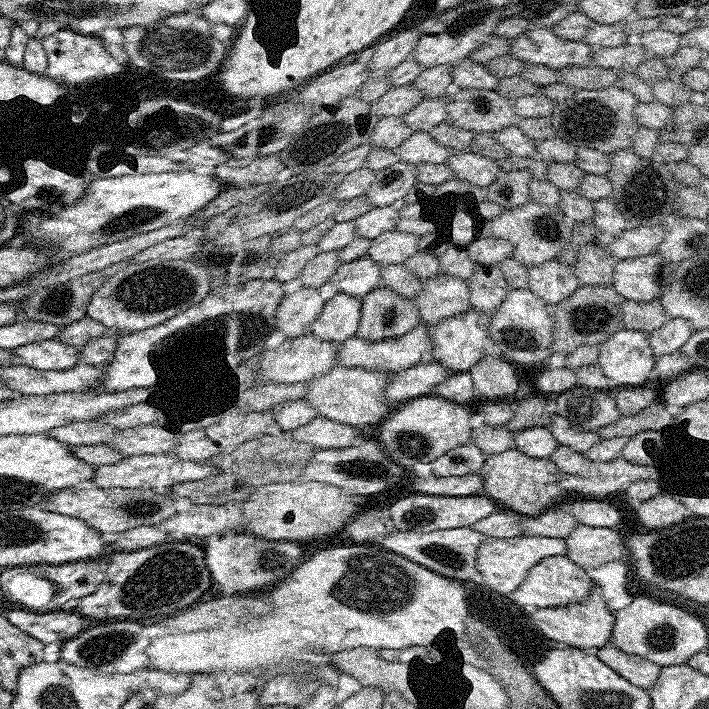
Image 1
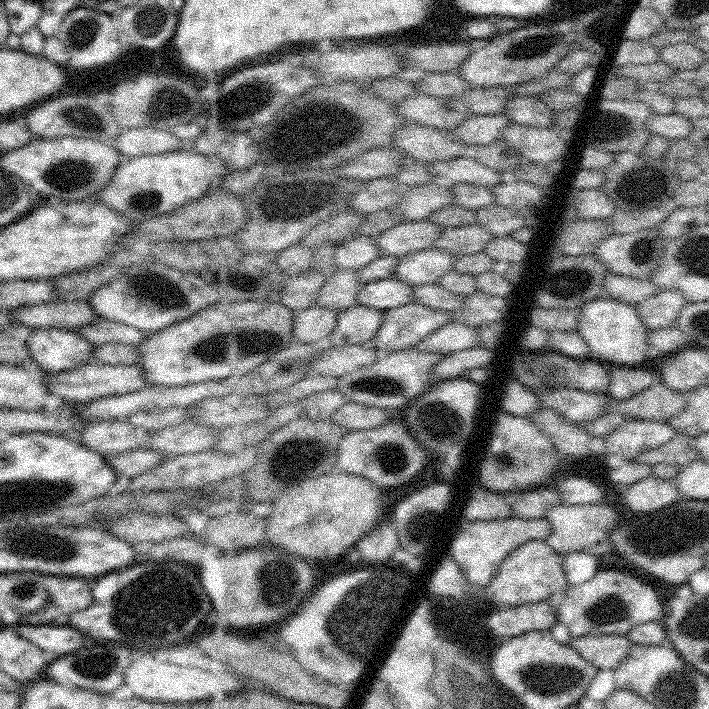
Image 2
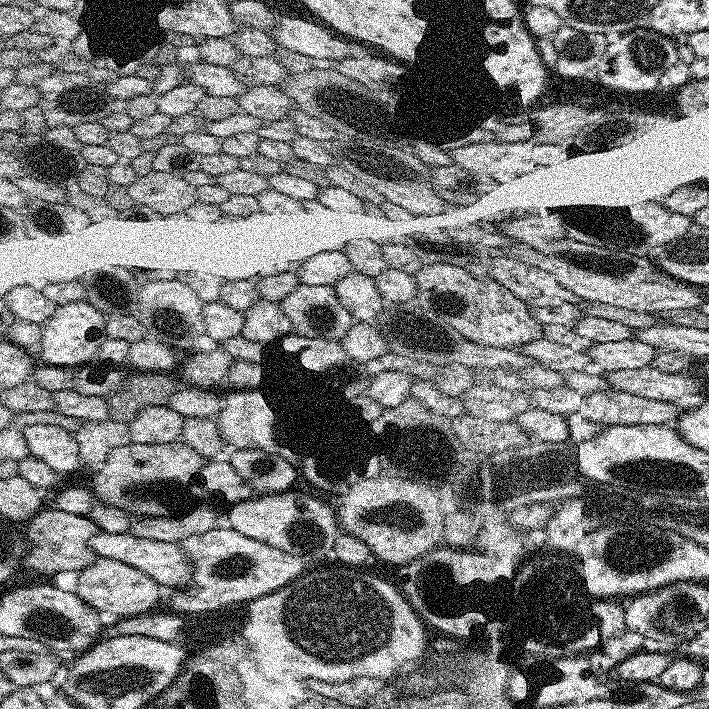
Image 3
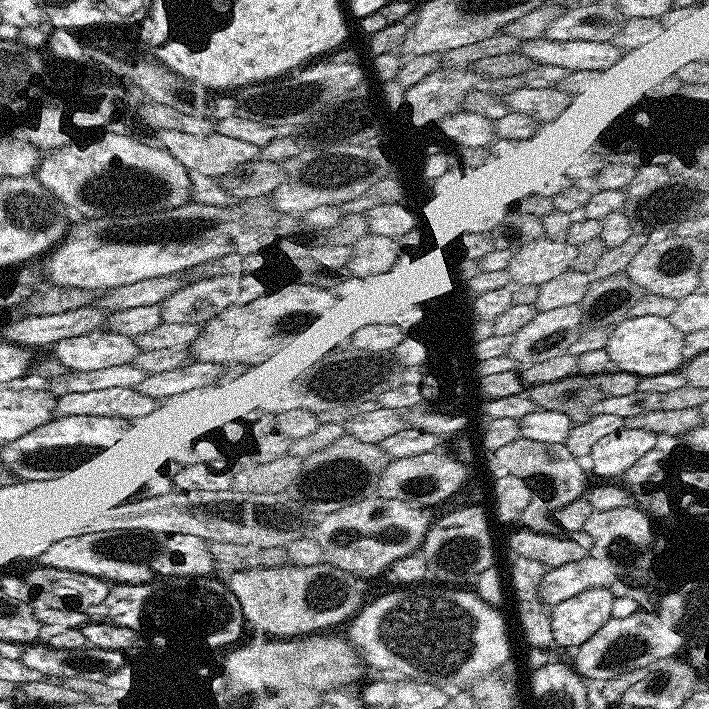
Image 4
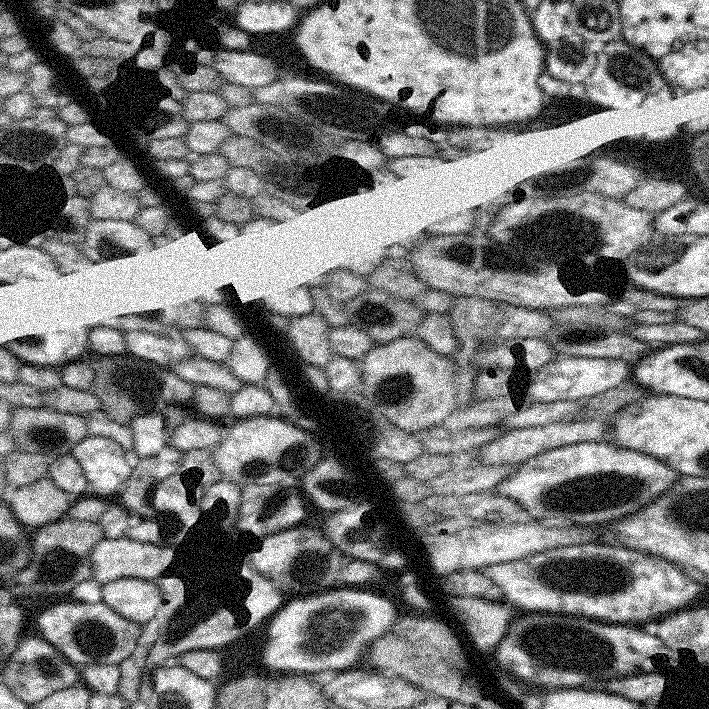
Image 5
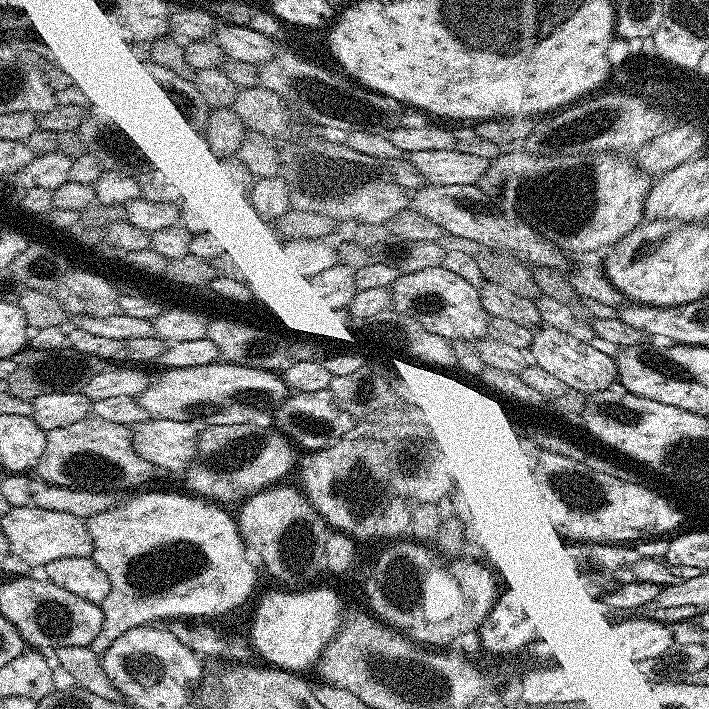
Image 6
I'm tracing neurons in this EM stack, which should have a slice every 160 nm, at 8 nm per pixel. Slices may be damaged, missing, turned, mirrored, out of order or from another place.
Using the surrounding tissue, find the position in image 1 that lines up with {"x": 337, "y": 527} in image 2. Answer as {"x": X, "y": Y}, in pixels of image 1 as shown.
{"x": 333, "y": 520}

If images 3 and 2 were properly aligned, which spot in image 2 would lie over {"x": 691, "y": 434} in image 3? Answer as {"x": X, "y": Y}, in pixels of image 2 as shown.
{"x": 17, "y": 445}

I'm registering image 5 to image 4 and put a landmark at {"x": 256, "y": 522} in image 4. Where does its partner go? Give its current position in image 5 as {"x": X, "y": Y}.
{"x": 457, "y": 551}

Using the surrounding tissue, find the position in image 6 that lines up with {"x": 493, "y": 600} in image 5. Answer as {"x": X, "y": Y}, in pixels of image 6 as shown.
{"x": 486, "y": 559}

